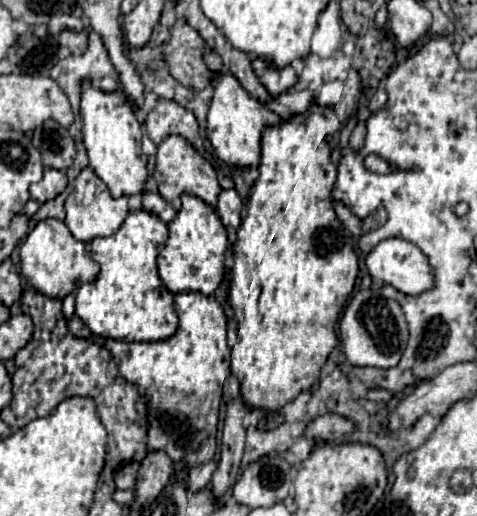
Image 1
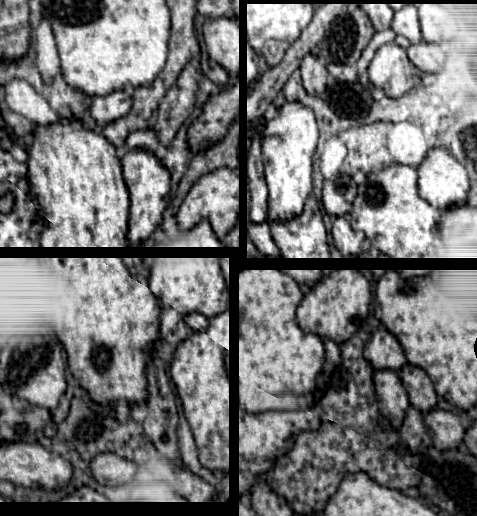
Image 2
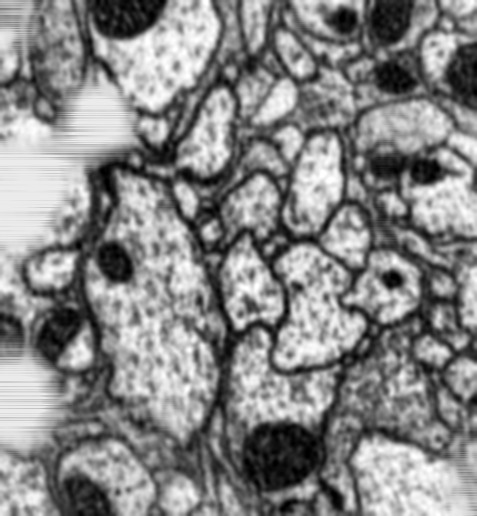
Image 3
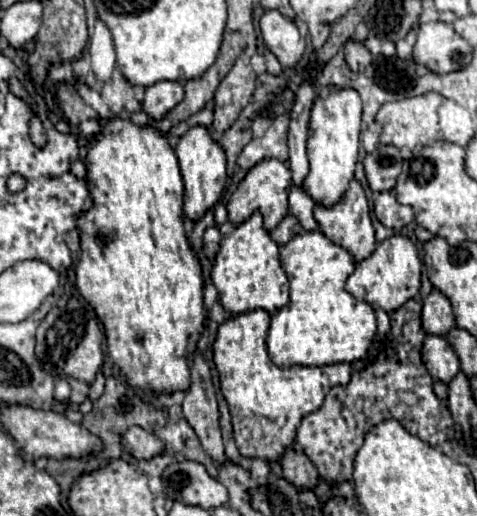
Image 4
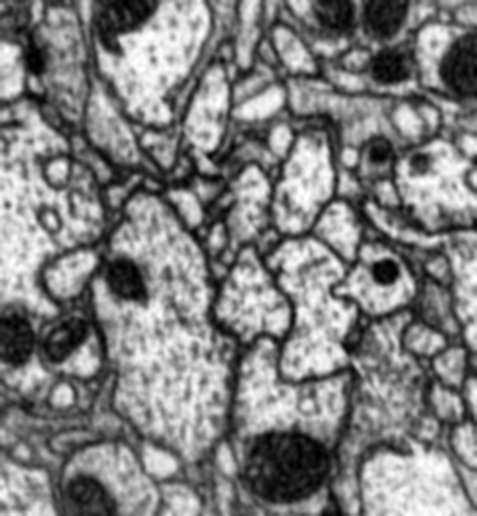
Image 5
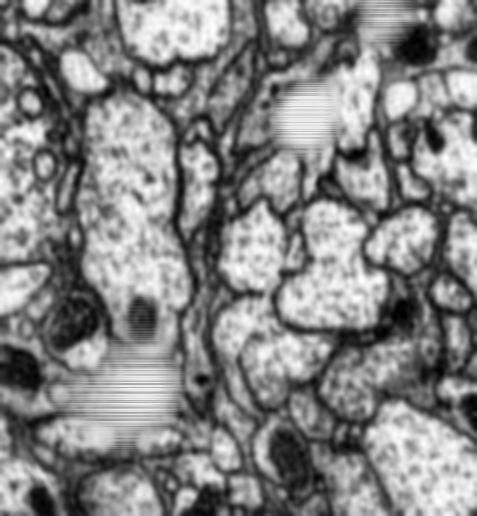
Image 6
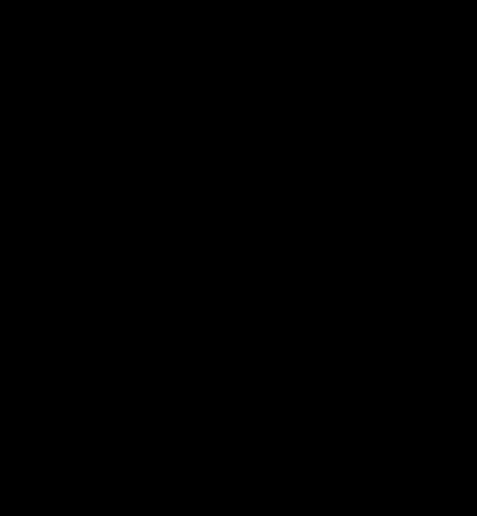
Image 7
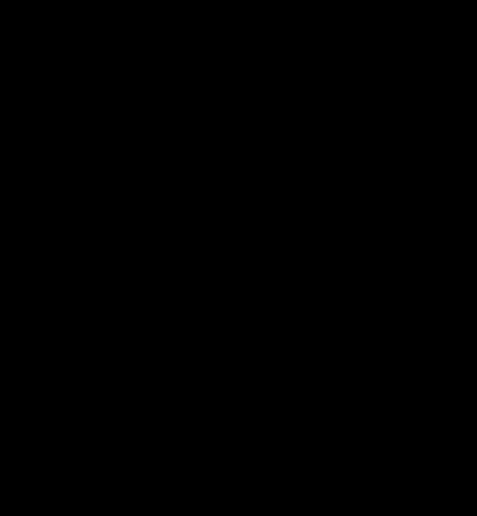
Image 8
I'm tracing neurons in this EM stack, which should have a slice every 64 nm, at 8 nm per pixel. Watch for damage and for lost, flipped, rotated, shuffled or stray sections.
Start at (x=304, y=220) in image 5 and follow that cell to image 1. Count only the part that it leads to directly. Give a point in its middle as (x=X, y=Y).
(x=111, y=137)

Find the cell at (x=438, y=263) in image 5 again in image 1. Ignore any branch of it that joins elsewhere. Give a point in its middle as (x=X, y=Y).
(x=5, y=283)

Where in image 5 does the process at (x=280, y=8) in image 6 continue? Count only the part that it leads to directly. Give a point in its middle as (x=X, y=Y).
(x=293, y=53)

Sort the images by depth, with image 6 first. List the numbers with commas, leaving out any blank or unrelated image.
6, 2, 4, 1, 3, 5

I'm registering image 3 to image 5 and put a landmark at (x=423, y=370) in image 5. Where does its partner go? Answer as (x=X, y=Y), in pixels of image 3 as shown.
(x=429, y=380)

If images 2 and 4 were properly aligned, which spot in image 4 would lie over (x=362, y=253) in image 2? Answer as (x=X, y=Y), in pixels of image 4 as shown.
(x=406, y=228)

